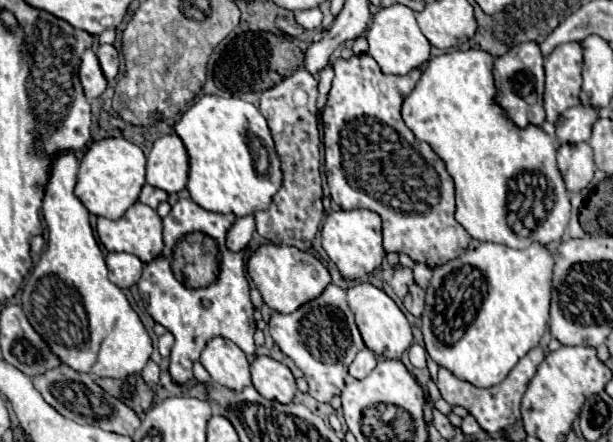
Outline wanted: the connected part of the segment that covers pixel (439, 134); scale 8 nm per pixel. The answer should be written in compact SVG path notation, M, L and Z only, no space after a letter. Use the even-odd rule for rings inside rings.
M452 50L452 52L444 52L442 56L436 56L428 62L428 66L424 68L422 72L422 78L420 82L416 84L416 88L412 90L410 96L406 96L404 104L402 104L402 118L406 122L406 126L414 132L414 136L418 140L424 140L430 144L430 148L444 160L446 164L446 170L448 174L454 178L454 184L456 184L456 220L464 226L464 230L480 240L480 242L498 242L498 244L506 244L510 248L528 248L532 242L540 242L540 244L550 244L550 242L556 242L562 238L566 226L568 226L568 218L570 218L570 196L568 196L568 190L566 190L566 184L564 184L564 178L556 166L556 144L554 140L540 128L540 126L534 126L534 124L528 124L526 128L518 128L512 120L508 120L506 112L496 104L496 86L494 86L494 76L492 76L492 66L494 66L494 58L490 52L486 50ZM508 218L520 218L518 222L522 222L522 230L516 228L516 234L512 234L512 226L508 226Z

